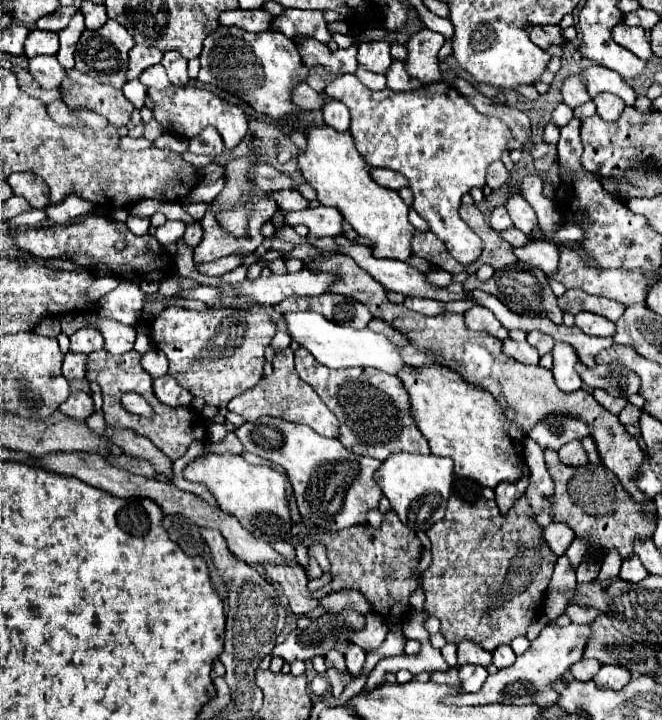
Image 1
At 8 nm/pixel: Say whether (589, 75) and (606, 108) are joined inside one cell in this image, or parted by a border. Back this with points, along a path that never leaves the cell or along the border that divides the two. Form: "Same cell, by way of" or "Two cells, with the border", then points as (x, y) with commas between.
Two cells, with the border (593, 99), (594, 97), (596, 97), (596, 95), (605, 92), (613, 93), (614, 95), (621, 97), (627, 106)

